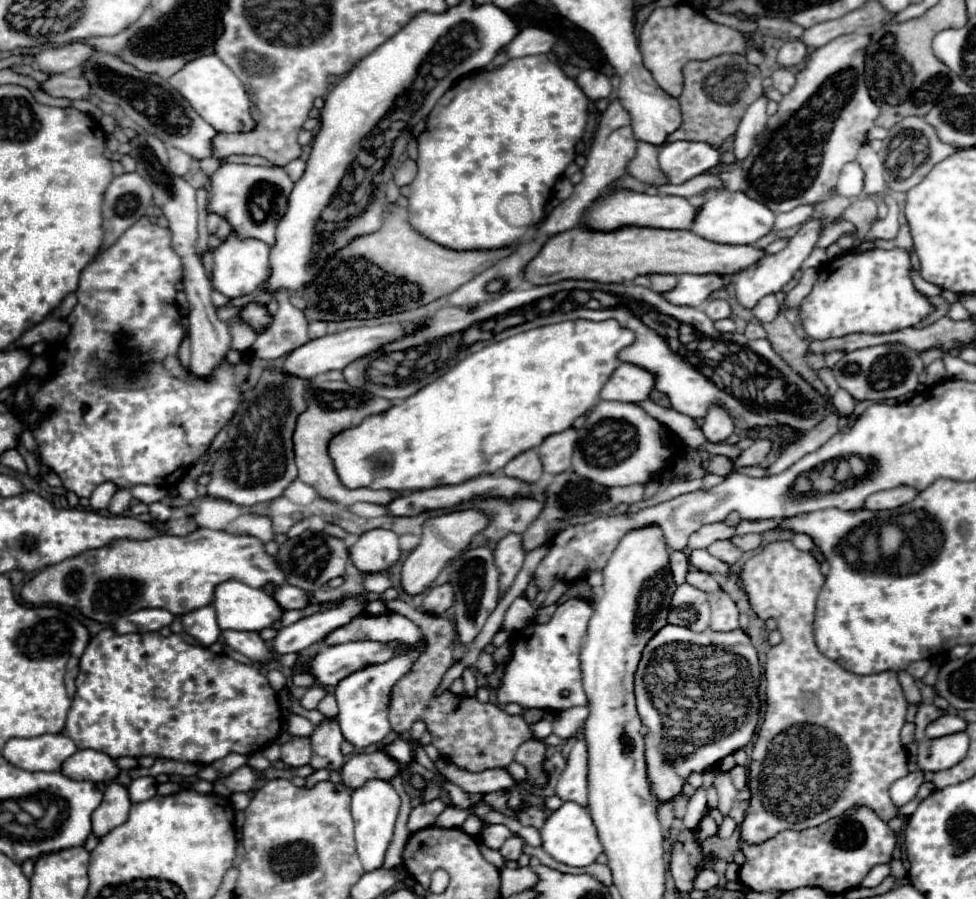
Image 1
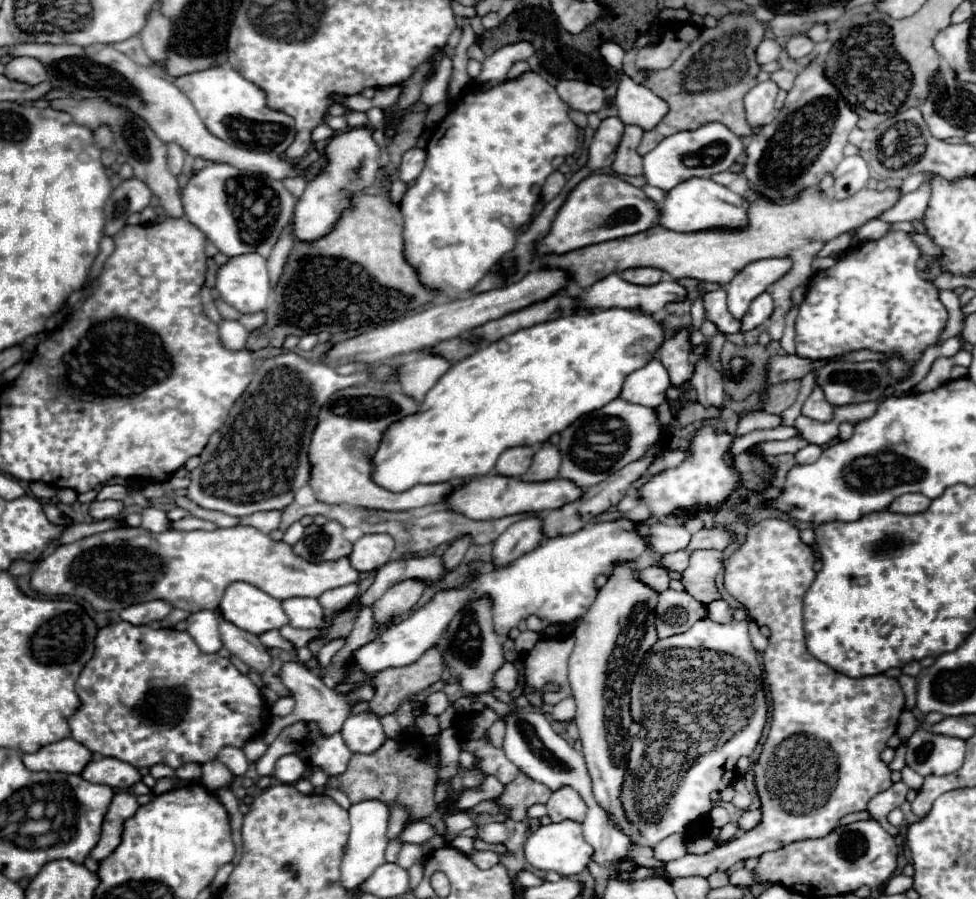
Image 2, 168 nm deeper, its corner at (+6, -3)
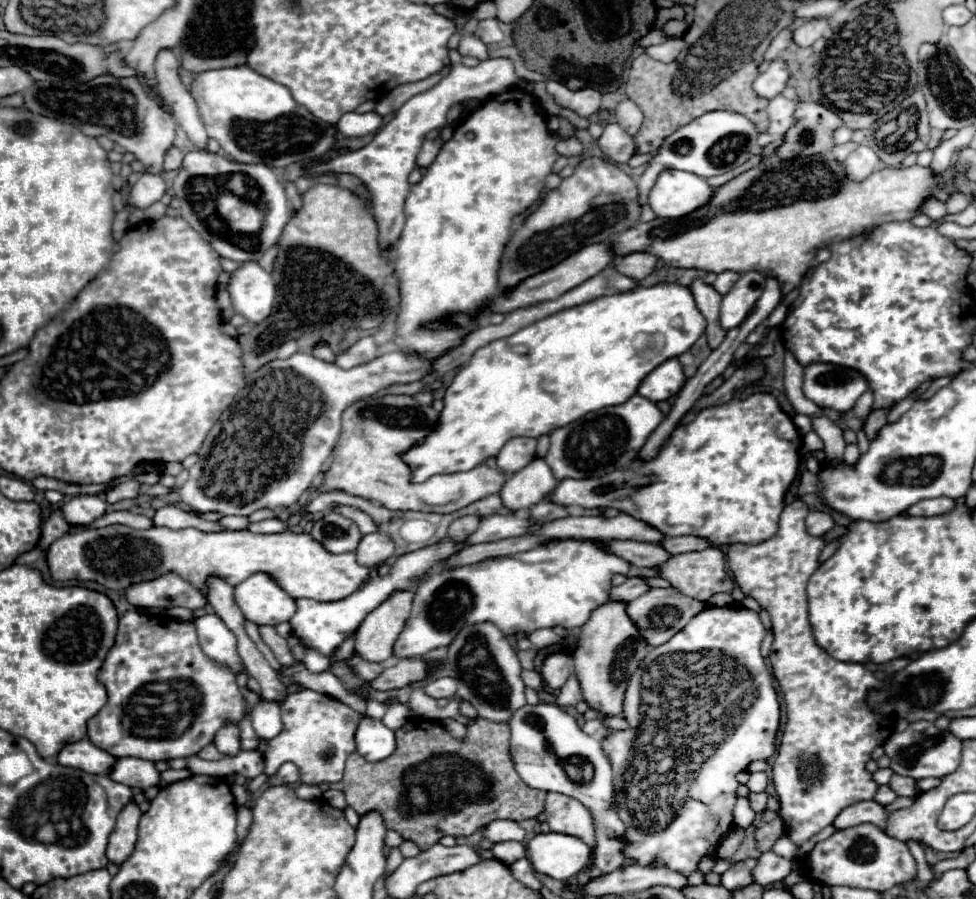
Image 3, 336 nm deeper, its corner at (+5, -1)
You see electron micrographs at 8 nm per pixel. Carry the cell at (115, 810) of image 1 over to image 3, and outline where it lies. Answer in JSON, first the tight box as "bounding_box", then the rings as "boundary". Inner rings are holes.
{"bounding_box":[106,801,142,867],"boundary":[[[132,801],[128,803],[116,821],[116,827],[110,835],[110,843],[106,849],[108,859],[120,867],[120,863],[124,863],[124,859],[128,859],[128,855],[132,855],[134,845],[136,845],[136,831],[138,831],[138,821],[142,817],[142,811],[138,809],[138,805]]]}

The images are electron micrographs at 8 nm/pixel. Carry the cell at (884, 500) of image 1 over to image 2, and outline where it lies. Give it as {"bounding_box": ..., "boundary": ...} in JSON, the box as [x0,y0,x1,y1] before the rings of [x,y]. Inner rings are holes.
{"bounding_box":[887,493,931,513],"boundary":[[[905,493],[903,497],[897,497],[895,501],[891,501],[887,511],[891,511],[891,513],[919,513],[919,511],[925,511],[929,507],[929,503],[931,503],[931,499],[923,497],[921,493]]]}

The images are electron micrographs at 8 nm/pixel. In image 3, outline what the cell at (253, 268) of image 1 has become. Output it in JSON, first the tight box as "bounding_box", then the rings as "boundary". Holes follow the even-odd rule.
{"bounding_box":[226,261,276,323],"boundary":[[[248,261],[236,269],[226,289],[232,297],[234,311],[246,317],[250,323],[260,323],[270,315],[276,297],[276,285],[272,275],[256,261]]]}

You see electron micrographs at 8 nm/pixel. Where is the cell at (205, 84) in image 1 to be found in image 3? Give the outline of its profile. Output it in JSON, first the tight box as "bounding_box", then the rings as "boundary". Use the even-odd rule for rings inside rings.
{"bounding_box":[190,65,338,169],"boundary":[[[248,65],[204,71],[196,75],[190,91],[198,103],[208,137],[216,139],[222,145],[222,149],[238,163],[254,163],[254,165],[262,163],[268,167],[282,169],[294,163],[308,163],[308,161],[324,159],[328,157],[328,153],[336,149],[338,129],[334,125],[324,123],[322,119],[316,119],[306,107],[302,107],[300,103],[292,99],[292,93],[288,91],[288,87],[256,73]]]}

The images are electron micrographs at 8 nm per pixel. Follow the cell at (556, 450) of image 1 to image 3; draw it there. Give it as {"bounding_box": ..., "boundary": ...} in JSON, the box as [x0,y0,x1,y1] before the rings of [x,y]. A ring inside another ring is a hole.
{"bounding_box":[500,457,556,509],"boundary":[[[536,457],[530,465],[516,471],[500,491],[504,507],[528,509],[546,499],[556,489],[556,479],[544,459]]]}

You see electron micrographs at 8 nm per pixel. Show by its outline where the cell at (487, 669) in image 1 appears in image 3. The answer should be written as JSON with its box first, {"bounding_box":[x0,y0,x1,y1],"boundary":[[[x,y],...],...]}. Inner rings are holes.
{"bounding_box":[522,671,544,691],"boundary":[[[524,671],[524,673],[522,673],[522,679],[524,679],[524,683],[526,683],[530,689],[534,689],[534,691],[544,689],[544,681],[542,681],[542,677],[540,677],[538,671]]]}

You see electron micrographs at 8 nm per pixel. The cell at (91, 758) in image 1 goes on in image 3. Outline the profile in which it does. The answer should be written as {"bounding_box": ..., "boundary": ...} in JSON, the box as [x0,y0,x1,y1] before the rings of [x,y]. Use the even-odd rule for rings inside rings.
{"bounding_box":[110,757,160,789],"boundary":[[[122,757],[110,771],[110,779],[124,783],[128,787],[148,789],[160,783],[160,771],[152,761],[136,759],[136,757]]]}

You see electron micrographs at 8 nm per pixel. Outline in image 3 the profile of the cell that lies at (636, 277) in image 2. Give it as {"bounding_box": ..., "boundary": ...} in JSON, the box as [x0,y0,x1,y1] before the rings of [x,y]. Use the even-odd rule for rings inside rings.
{"bounding_box":[614,251,656,281],"boundary":[[[642,251],[618,257],[614,261],[616,271],[620,271],[622,275],[626,275],[630,279],[636,279],[636,281],[640,281],[646,275],[650,275],[654,265],[656,265],[656,257],[652,253],[642,253]]]}

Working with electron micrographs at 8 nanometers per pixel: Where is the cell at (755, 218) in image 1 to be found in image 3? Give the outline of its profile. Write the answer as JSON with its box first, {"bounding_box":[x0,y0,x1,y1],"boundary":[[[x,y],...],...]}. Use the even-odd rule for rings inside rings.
{"bounding_box":[648,171,712,217],"boundary":[[[662,171],[648,193],[648,205],[658,217],[684,217],[712,197],[706,179],[686,171]]]}

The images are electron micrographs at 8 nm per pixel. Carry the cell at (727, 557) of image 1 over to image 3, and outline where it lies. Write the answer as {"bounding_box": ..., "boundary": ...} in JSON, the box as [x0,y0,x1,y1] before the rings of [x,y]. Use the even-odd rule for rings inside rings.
{"bounding_box":[656,547,734,601],"boundary":[[[708,547],[704,551],[692,551],[692,553],[672,555],[664,563],[660,563],[660,567],[656,567],[656,571],[674,589],[678,589],[684,595],[694,597],[698,601],[708,601],[714,593],[722,593],[722,591],[732,591],[734,589],[734,581],[726,573],[724,555],[722,555],[722,551],[718,547]]]}

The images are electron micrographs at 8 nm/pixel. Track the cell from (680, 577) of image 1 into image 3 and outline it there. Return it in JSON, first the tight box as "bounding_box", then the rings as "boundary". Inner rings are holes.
{"bounding_box":[608,577,650,603],"boundary":[[[630,577],[626,579],[626,583],[612,587],[610,589],[610,597],[608,601],[618,601],[618,603],[630,603],[632,599],[640,597],[642,593],[646,593],[650,587],[644,583],[642,577]]]}

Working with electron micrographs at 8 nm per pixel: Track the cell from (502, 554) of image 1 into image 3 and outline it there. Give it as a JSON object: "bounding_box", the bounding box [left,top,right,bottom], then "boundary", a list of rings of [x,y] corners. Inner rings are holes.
{"bounding_box":[530,499,568,523],"boundary":[[[544,499],[544,501],[540,501],[536,507],[530,509],[530,515],[532,515],[532,519],[534,519],[536,523],[546,523],[546,521],[554,521],[554,519],[566,517],[566,515],[568,515],[568,509]]]}

